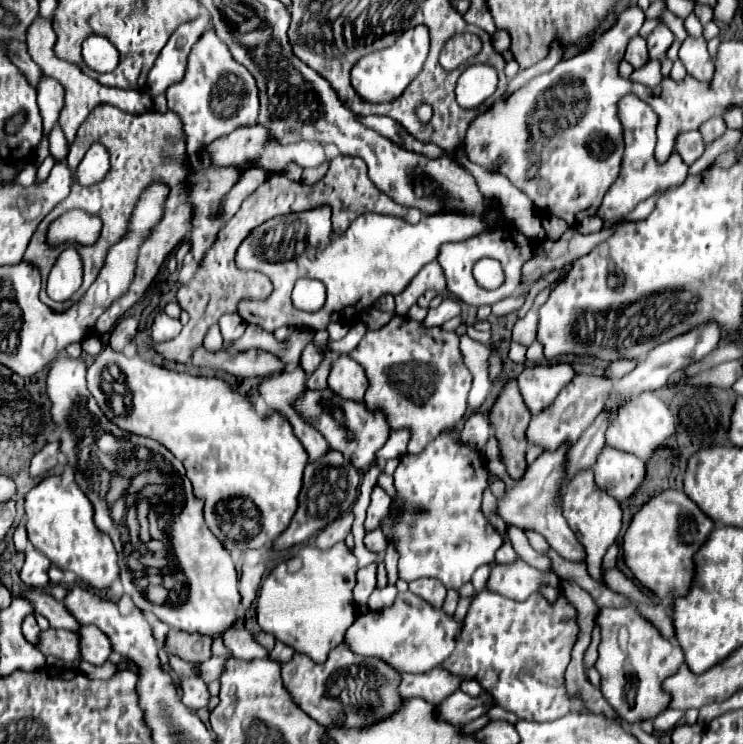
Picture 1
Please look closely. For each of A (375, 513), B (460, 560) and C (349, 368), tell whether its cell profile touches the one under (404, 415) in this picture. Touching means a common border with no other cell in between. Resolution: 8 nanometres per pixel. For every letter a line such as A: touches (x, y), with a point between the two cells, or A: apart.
A: apart
B: touches (425, 446)
C: touches (363, 371)

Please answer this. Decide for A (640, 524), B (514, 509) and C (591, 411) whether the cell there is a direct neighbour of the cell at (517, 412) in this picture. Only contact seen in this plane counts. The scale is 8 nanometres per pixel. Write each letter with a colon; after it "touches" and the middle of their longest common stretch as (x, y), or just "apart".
A: apart
B: touches (523, 474)
C: touches (527, 428)

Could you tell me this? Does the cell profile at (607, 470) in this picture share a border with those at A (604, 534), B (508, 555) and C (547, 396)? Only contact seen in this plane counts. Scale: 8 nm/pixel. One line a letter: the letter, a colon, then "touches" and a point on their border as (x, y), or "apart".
A: touches (605, 489)
B: apart
C: apart

